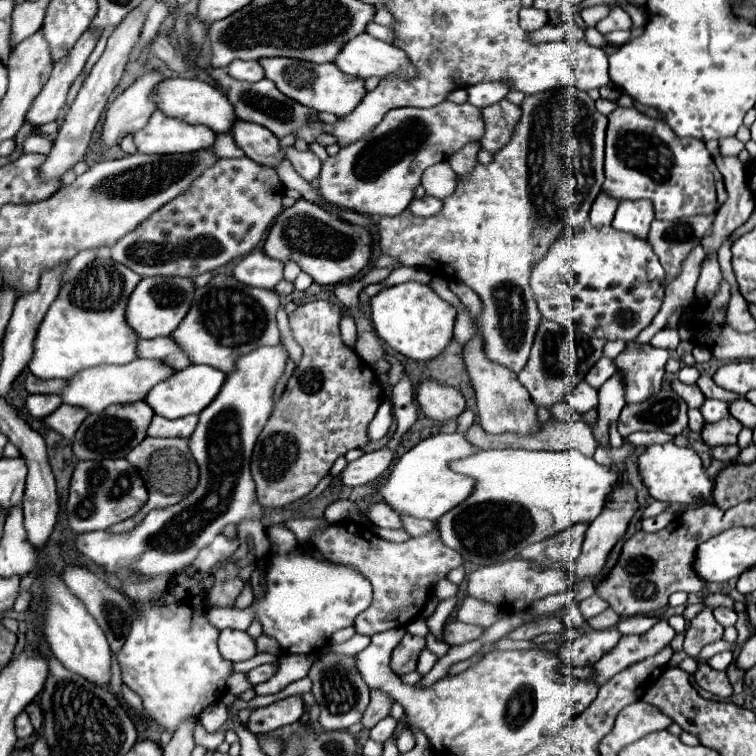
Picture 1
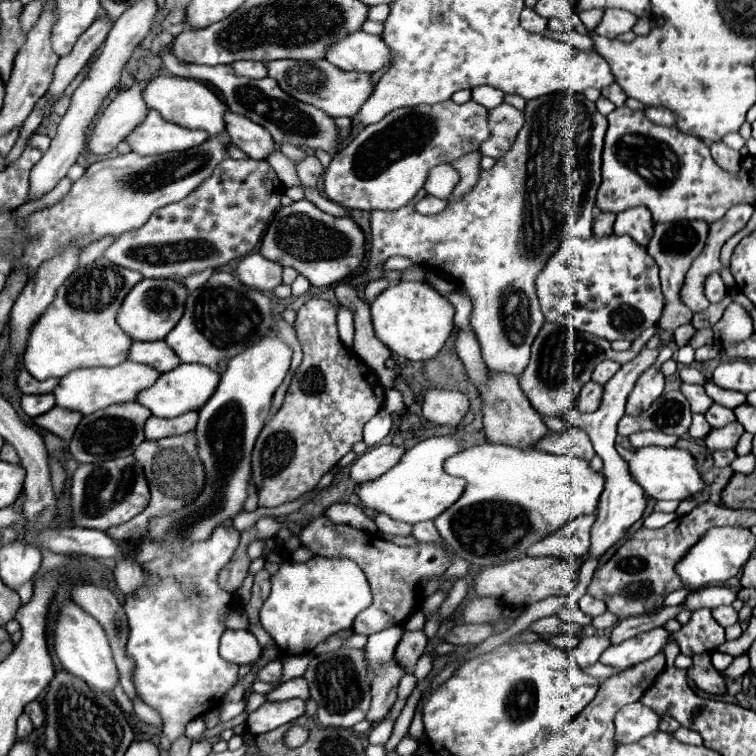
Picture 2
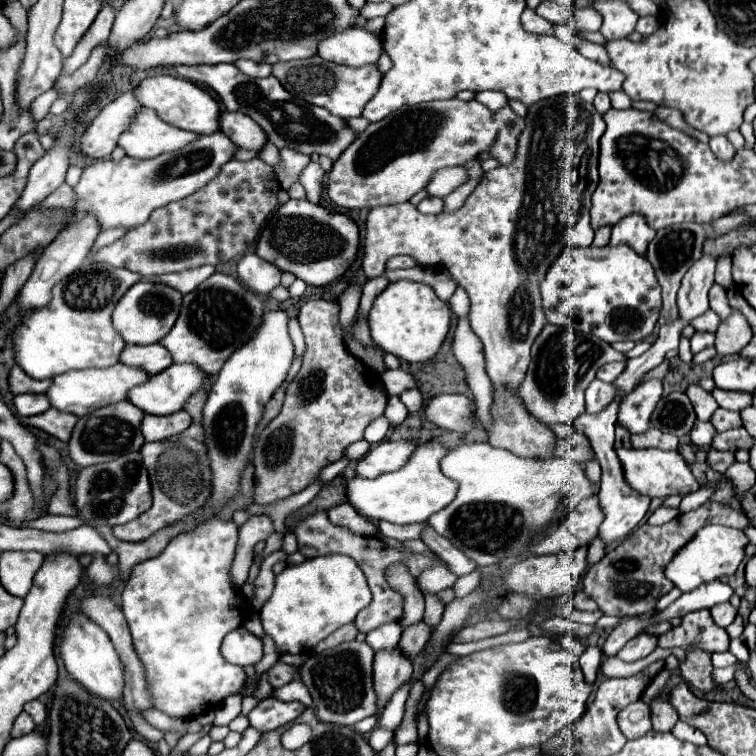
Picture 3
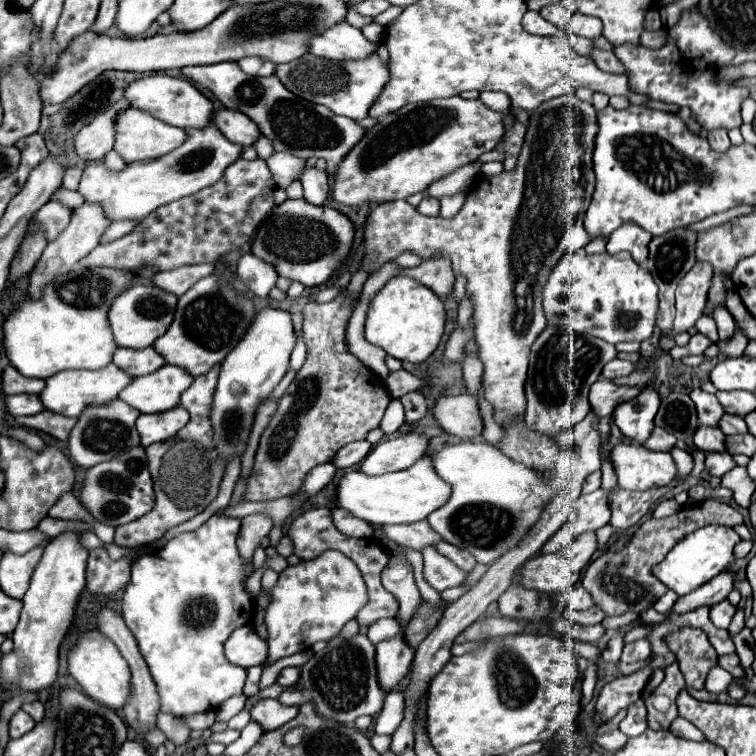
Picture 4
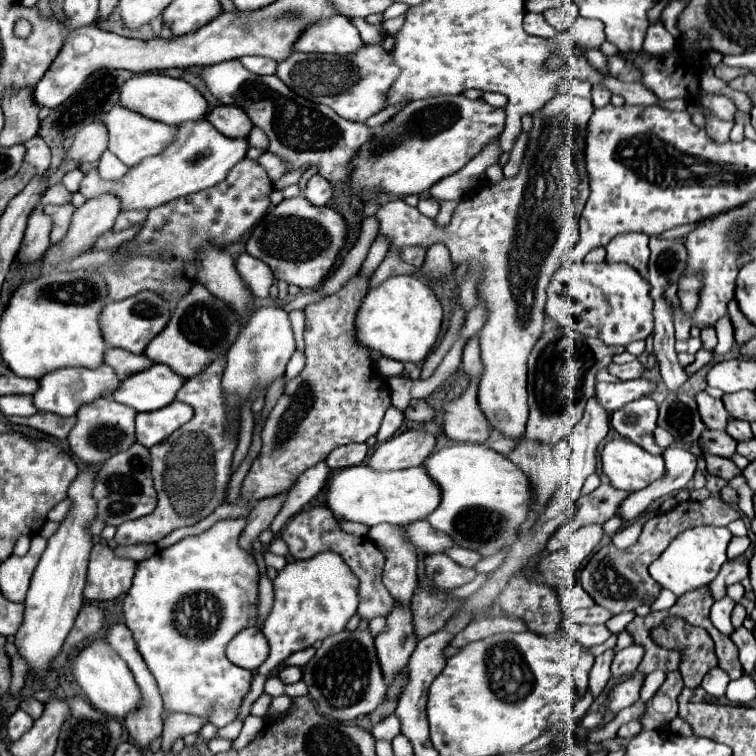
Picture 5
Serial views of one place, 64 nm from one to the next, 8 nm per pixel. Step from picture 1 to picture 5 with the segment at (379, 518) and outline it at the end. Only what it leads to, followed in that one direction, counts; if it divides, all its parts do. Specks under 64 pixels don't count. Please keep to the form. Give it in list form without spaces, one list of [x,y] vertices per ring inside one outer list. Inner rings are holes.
[[[426,520],[406,524],[404,532],[408,536],[408,542],[416,550],[420,550],[424,554],[428,554],[428,552],[444,552],[444,548],[454,546],[452,540],[448,540],[448,536],[444,536],[442,532],[436,532]]]

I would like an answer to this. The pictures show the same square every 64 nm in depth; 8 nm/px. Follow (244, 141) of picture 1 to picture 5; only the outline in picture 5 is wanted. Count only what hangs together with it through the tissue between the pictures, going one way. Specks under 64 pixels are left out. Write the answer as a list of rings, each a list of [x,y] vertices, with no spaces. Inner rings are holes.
[[[216,106],[206,118],[228,138],[248,138],[254,126],[248,114],[238,106]]]

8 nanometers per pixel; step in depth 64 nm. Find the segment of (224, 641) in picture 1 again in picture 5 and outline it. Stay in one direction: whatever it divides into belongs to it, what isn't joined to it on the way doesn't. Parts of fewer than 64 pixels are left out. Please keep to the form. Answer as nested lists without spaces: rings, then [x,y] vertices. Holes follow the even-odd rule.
[[[244,628],[240,630],[228,644],[226,656],[232,664],[246,668],[246,670],[256,670],[266,658],[268,658],[268,642],[264,634],[256,628]]]

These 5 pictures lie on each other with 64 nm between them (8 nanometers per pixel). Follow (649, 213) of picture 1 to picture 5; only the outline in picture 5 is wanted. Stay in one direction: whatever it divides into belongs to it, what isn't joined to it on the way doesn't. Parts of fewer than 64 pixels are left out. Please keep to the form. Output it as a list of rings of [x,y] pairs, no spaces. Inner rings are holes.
[[[624,232],[620,236],[614,236],[606,244],[606,260],[618,262],[624,260],[626,264],[632,264],[642,276],[646,276],[646,264],[650,256],[648,248],[648,234],[644,232]]]

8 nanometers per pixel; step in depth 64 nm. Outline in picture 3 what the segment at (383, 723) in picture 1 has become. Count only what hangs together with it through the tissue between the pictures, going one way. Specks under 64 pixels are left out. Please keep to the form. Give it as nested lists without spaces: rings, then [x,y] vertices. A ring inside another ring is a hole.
[[[374,728],[372,732],[370,732],[370,740],[368,740],[368,744],[376,750],[376,752],[380,752],[380,750],[384,750],[384,746],[392,740],[392,736],[394,736],[394,732],[392,730],[386,730],[386,728]]]

